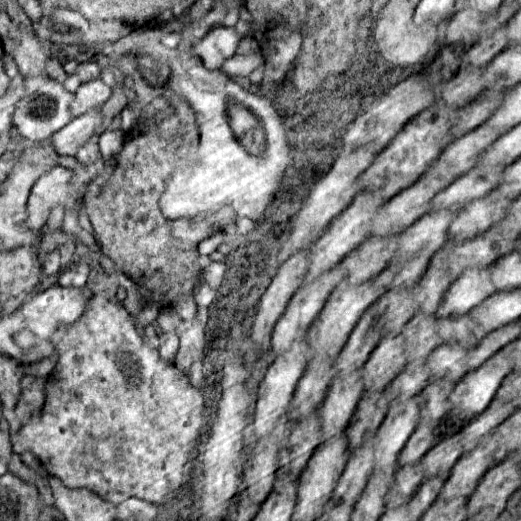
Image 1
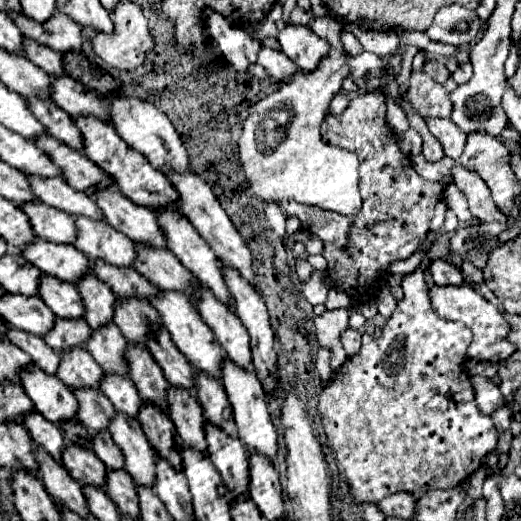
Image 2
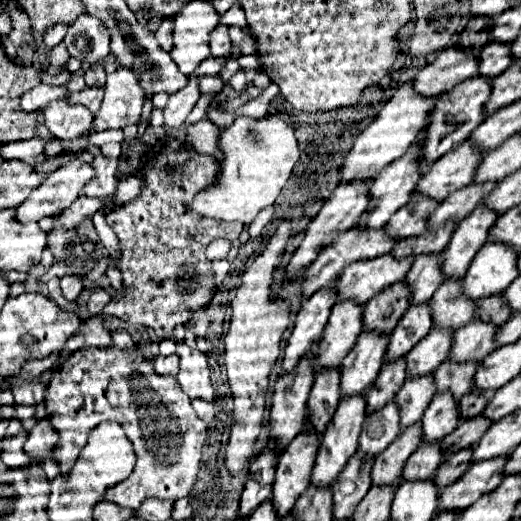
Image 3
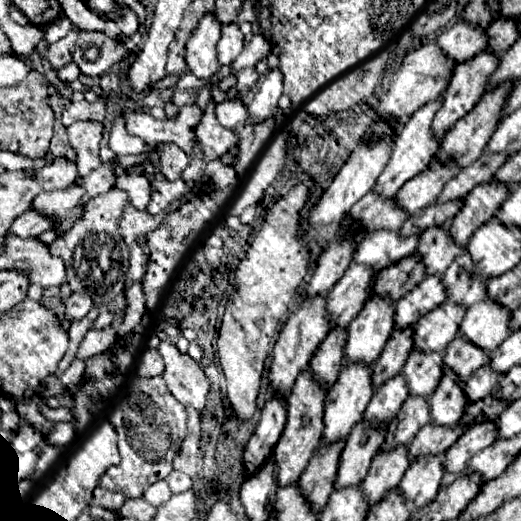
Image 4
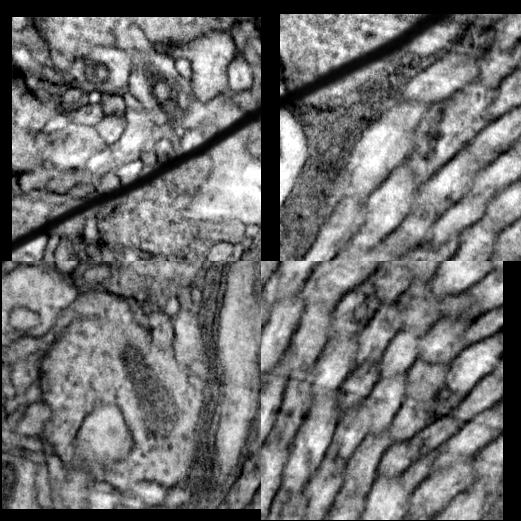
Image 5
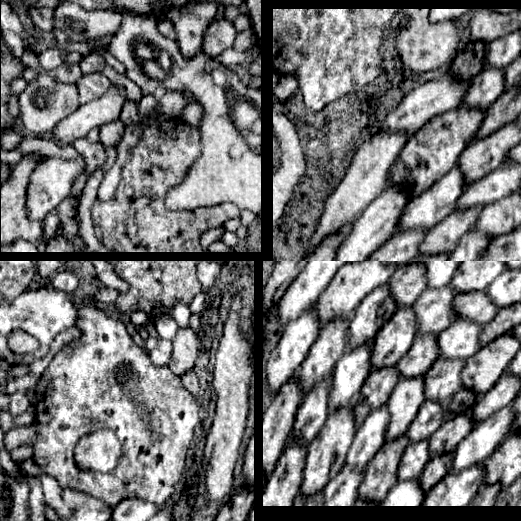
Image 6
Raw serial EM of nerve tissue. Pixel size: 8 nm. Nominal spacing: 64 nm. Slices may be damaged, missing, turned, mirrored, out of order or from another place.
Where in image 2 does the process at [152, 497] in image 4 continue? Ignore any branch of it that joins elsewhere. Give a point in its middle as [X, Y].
[401, 505]

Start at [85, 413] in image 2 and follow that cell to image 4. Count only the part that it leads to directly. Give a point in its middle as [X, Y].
[464, 359]

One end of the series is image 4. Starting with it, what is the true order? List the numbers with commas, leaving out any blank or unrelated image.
4, 3, 5, 6, 1, 2

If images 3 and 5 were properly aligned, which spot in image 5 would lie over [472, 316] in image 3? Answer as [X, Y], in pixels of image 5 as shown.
[450, 308]

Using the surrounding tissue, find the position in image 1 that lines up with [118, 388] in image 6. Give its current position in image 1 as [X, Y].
[125, 388]

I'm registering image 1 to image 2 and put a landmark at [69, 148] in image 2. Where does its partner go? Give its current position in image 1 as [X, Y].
[451, 148]

